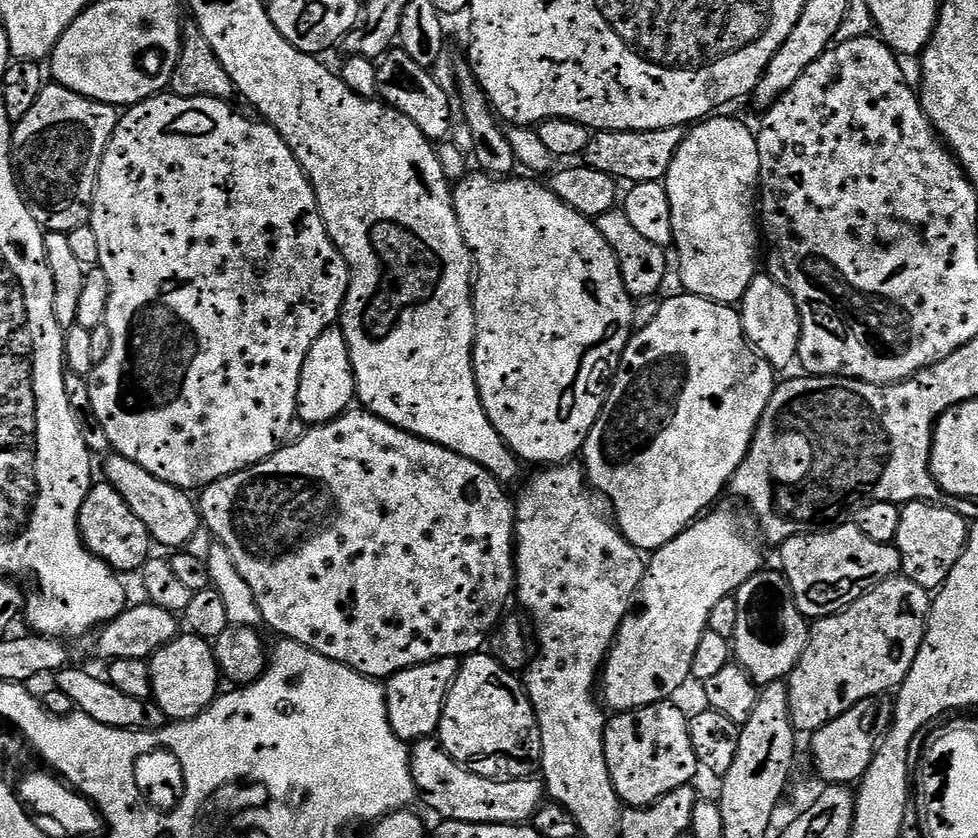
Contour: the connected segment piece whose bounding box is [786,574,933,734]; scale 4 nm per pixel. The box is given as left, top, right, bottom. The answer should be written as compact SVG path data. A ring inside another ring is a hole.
M901 574L874 585L865 596L858 598L841 612L815 621L810 628L806 650L786 681L790 698L790 718L797 733L814 733L826 726L826 722L846 714L846 710L850 710L858 702L899 689L910 674L910 666L914 666L914 658L924 641L932 601L933 597L925 588L918 586L918 582L910 582L910 578Z

